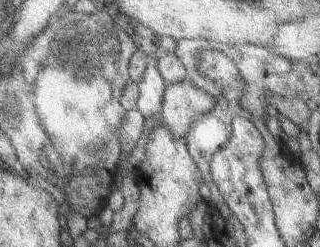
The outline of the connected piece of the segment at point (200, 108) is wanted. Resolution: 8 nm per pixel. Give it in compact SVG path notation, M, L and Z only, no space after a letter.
M185 77L179 82L165 85L158 122L169 130L171 138L183 139L191 122L209 112L213 104L215 104L213 96L195 88L191 80Z

